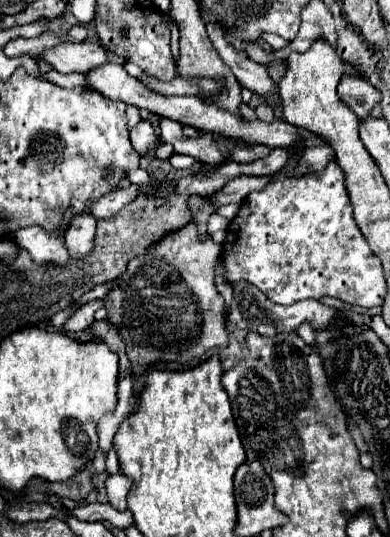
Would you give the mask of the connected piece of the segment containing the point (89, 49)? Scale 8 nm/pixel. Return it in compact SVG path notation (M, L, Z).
M83 41L83 43L61 43L59 47L45 51L43 57L59 73L91 73L93 69L109 63L109 55L103 45Z

